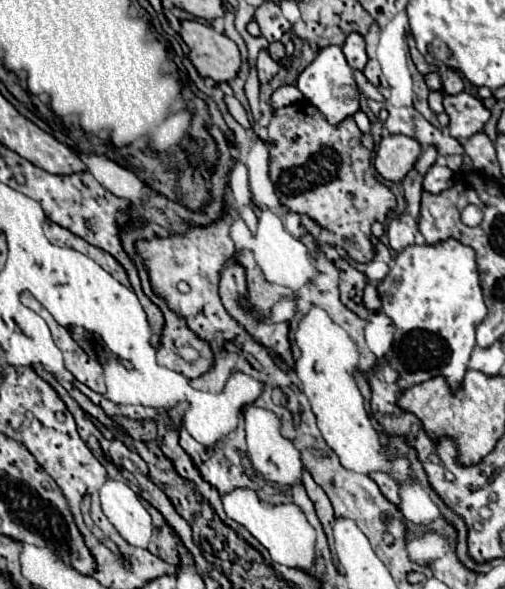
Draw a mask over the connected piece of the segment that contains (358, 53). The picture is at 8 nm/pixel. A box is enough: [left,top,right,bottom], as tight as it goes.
[343,32,367,70]

